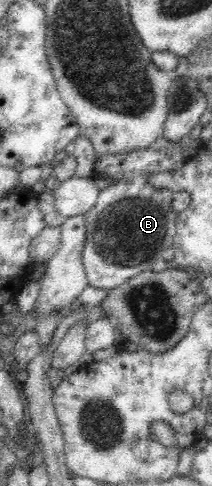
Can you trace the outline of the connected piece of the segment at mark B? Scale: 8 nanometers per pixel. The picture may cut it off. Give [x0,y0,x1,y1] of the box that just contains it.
[82,137,187,291]

